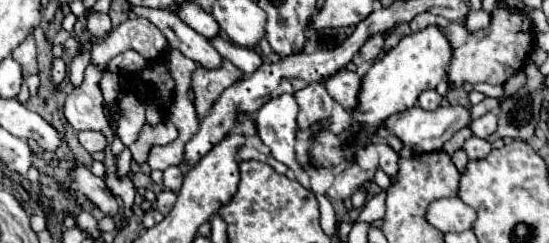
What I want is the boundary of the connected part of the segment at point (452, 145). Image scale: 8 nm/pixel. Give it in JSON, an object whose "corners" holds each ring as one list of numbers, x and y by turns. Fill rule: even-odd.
{"corners":[[465,127,465,129,461,129,461,131,457,131,445,145,443,145,443,151,445,153,449,153,449,155,453,155,457,149,461,149,463,147,463,143,465,143,465,139,469,139,473,135,473,131,469,129,469,127]]}

